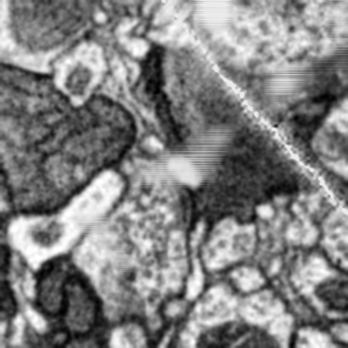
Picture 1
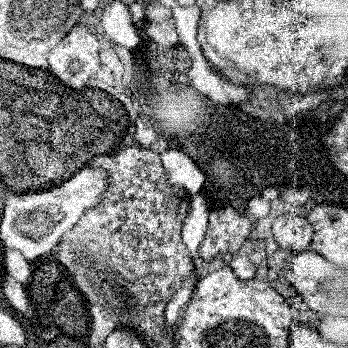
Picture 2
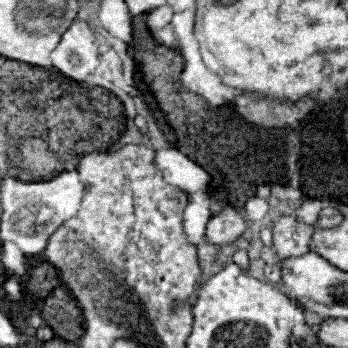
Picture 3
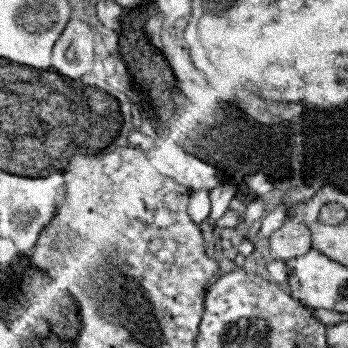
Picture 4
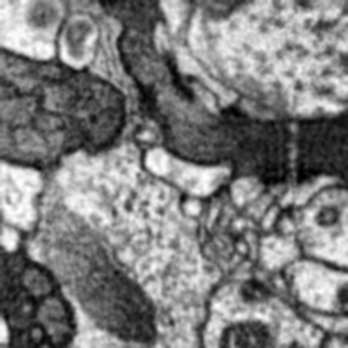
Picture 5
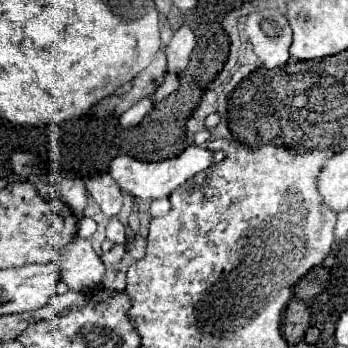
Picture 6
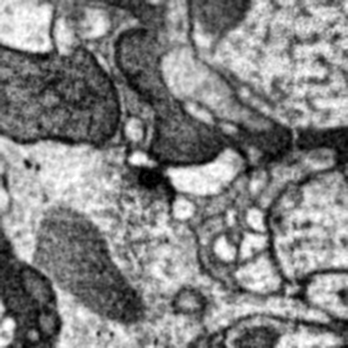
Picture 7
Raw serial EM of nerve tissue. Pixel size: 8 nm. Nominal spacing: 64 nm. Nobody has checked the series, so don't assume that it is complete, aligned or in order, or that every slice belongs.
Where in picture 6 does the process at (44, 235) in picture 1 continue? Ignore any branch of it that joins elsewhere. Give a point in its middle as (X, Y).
(335, 182)

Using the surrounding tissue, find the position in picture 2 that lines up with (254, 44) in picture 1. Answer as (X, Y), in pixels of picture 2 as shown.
(259, 50)

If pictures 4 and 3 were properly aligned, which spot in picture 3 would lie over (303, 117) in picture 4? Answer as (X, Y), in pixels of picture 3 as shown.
(299, 121)

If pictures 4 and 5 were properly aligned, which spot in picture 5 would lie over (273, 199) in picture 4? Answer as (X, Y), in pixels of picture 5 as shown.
(269, 203)

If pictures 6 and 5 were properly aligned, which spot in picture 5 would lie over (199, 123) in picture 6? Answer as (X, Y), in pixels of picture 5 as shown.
(148, 123)

